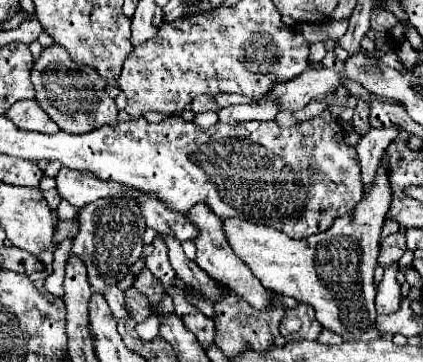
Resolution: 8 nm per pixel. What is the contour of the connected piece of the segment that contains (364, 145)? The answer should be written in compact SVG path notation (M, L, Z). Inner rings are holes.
M369 128L367 134L359 140L355 146L359 154L359 164L361 164L361 180L363 180L363 192L369 194L373 188L373 182L377 178L377 168L383 160L385 146L393 142L393 136L397 136L399 128Z

